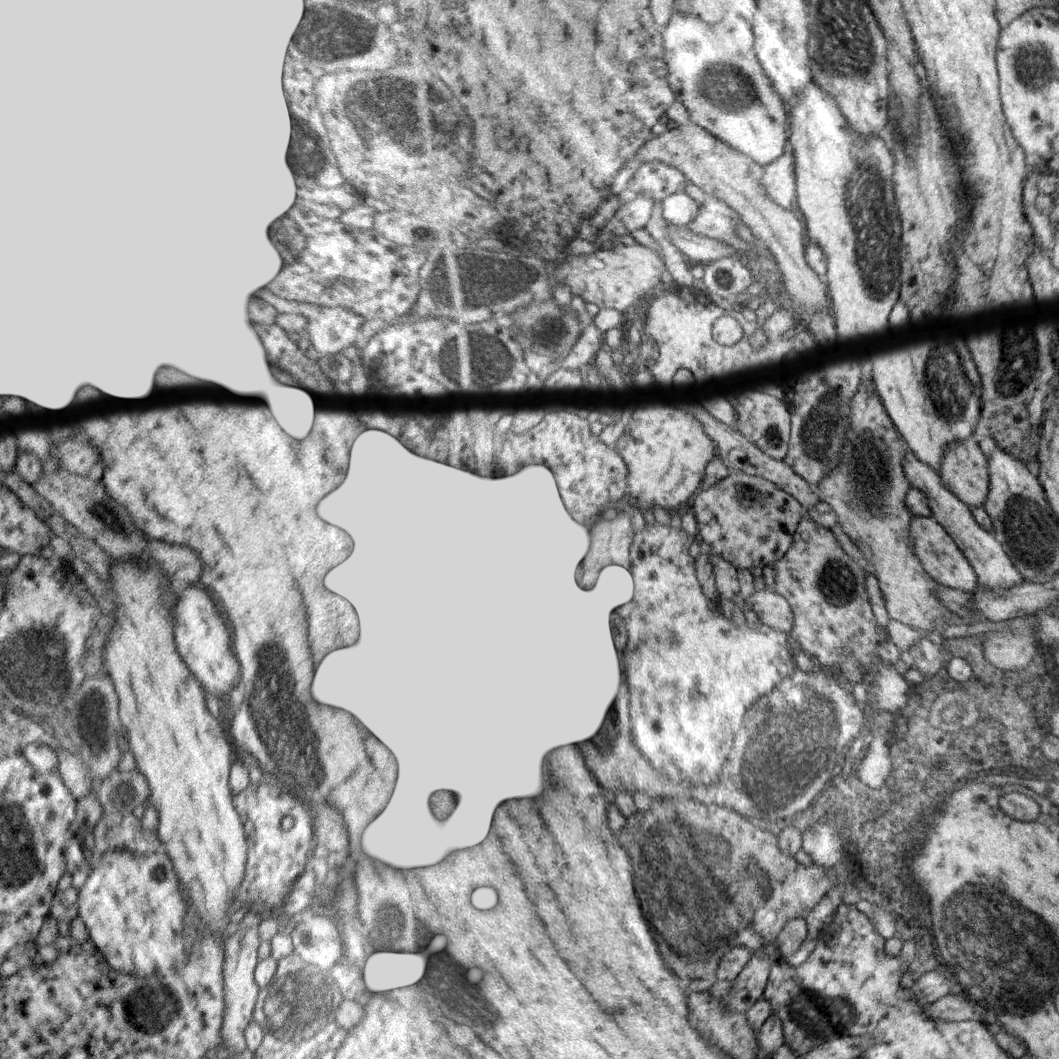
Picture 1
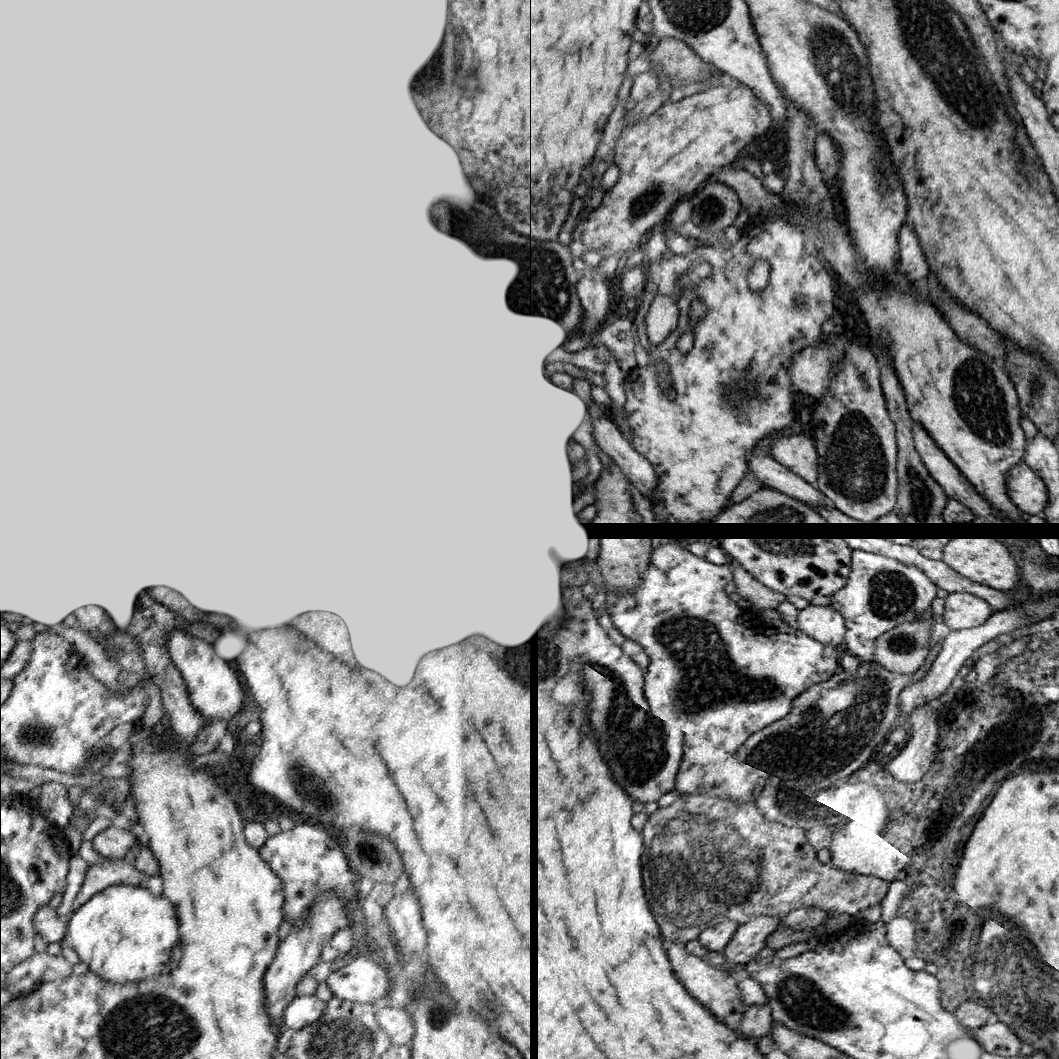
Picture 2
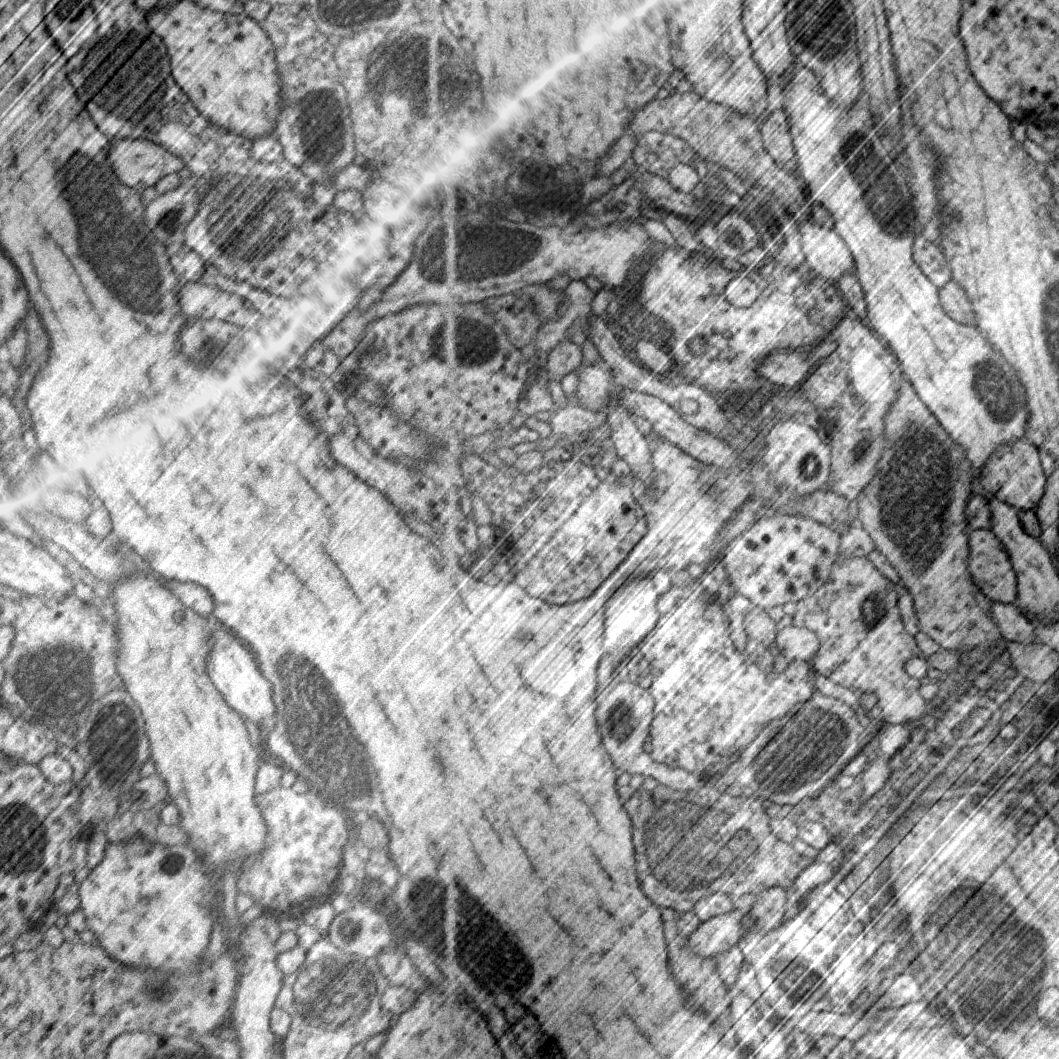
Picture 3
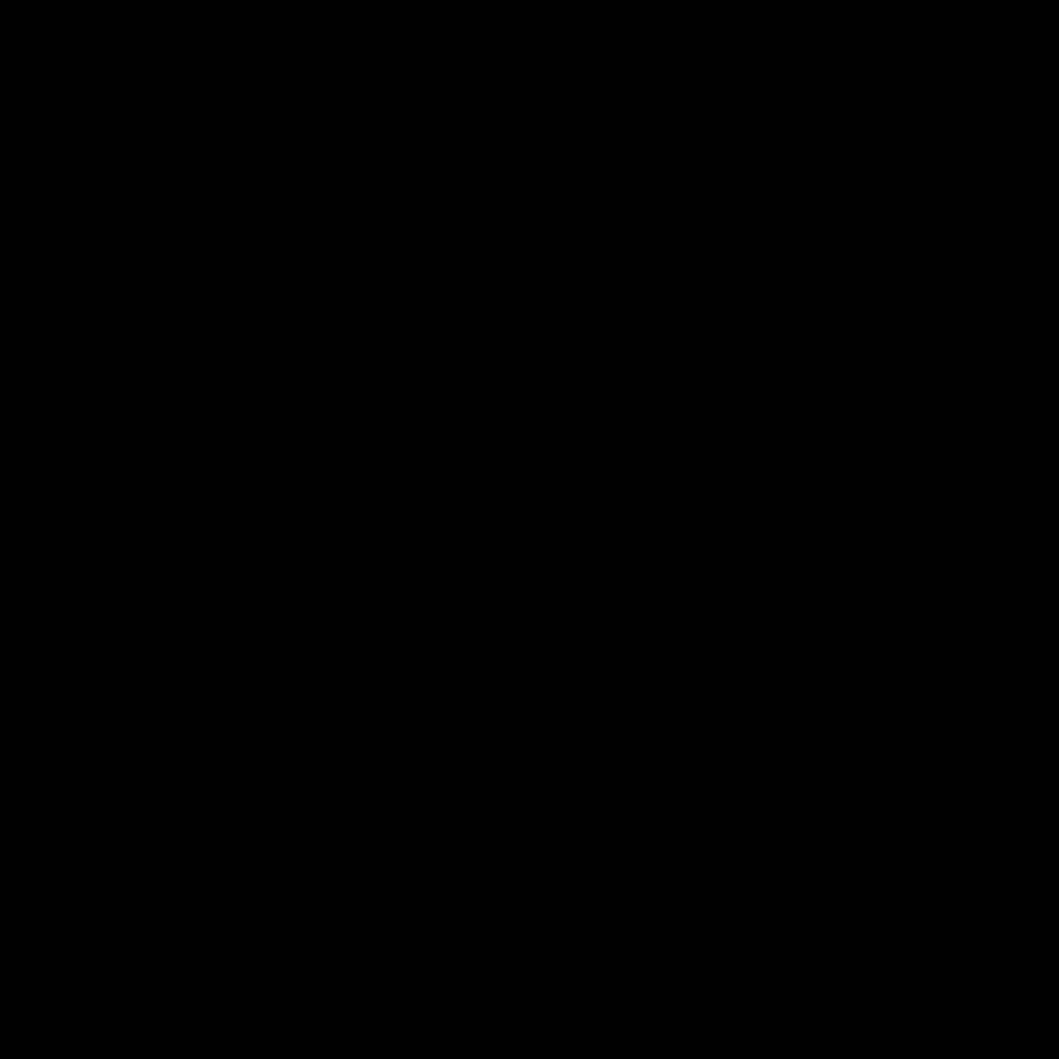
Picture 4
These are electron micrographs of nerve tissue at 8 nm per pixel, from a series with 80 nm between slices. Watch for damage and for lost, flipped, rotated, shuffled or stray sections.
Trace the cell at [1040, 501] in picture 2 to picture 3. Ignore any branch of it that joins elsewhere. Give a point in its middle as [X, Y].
[1014, 475]

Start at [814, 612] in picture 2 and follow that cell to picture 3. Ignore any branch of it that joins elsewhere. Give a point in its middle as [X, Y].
[798, 645]

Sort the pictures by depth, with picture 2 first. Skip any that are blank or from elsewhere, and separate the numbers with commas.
2, 1, 3

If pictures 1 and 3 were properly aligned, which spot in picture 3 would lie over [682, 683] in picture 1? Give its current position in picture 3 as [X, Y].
[702, 710]

